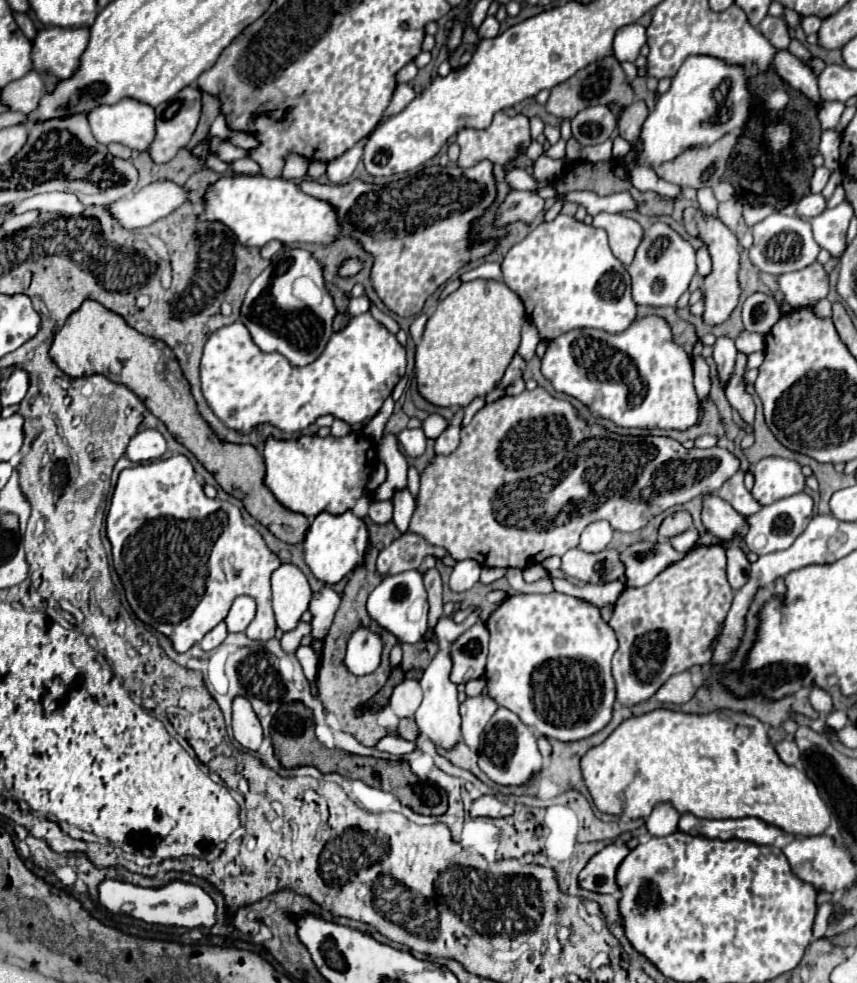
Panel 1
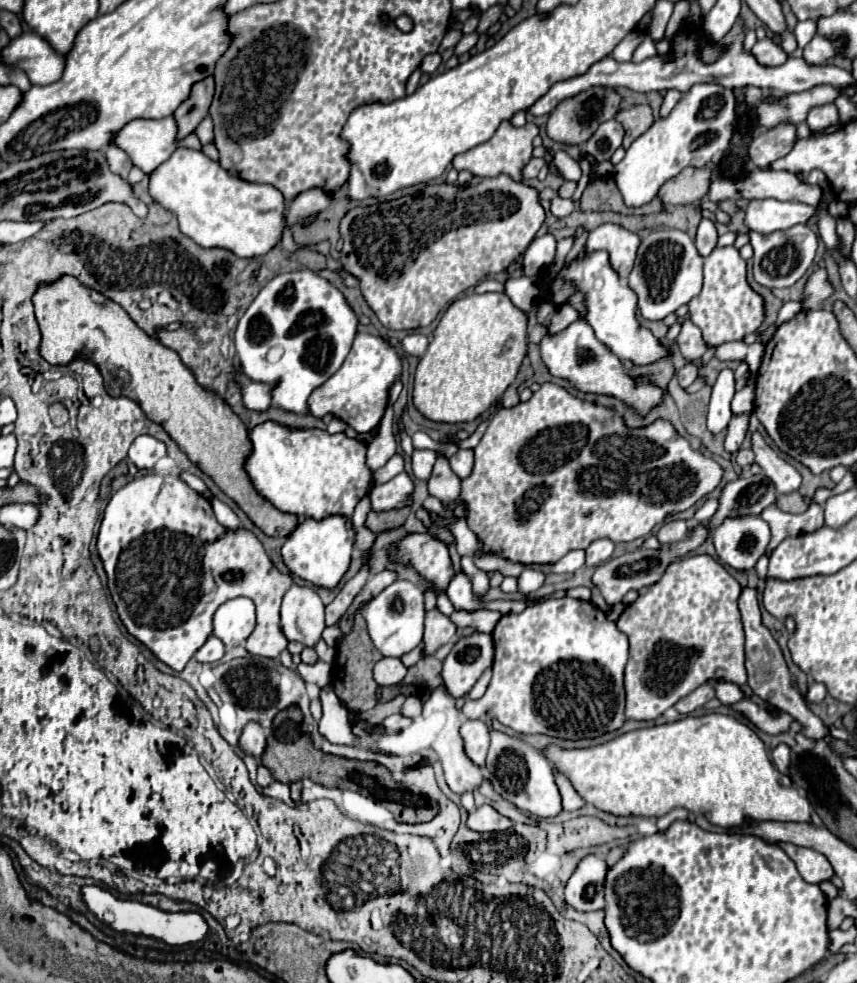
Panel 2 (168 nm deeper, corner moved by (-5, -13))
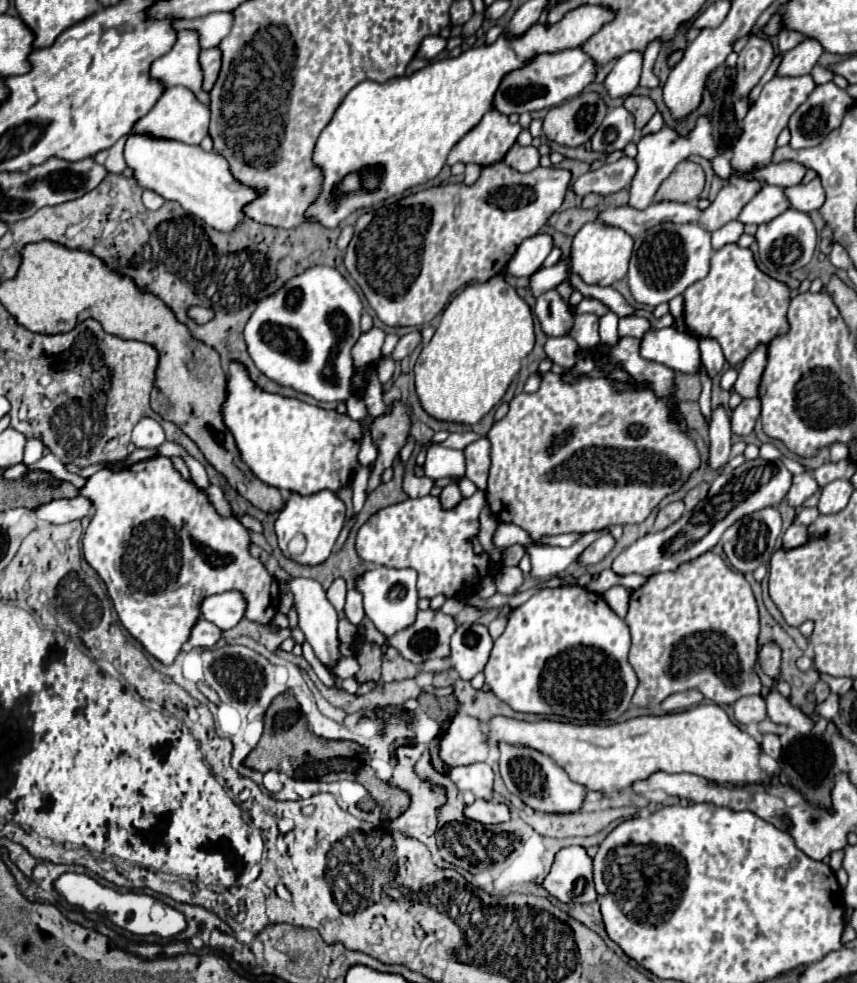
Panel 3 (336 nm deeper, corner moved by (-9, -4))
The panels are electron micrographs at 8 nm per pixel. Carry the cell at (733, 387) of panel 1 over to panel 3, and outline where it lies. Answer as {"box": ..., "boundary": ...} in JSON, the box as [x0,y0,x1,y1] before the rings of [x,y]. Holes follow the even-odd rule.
{"box":[787,472,817,506],"boundary":[[[807,472],[795,474],[789,494],[787,494],[787,500],[791,506],[801,506],[815,490],[817,490],[817,482],[813,480],[811,474],[807,474]]]}

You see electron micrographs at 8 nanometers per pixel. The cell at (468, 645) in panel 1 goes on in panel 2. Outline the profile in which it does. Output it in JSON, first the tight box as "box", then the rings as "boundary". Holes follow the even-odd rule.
{"box":[443,633,493,697],"boundary":[[[473,633],[473,635],[467,635],[467,637],[461,637],[451,653],[447,655],[445,663],[443,663],[443,681],[445,681],[445,687],[447,691],[453,695],[453,697],[465,697],[471,687],[477,683],[477,679],[481,677],[481,673],[493,663],[493,639],[491,635],[487,633]]]}

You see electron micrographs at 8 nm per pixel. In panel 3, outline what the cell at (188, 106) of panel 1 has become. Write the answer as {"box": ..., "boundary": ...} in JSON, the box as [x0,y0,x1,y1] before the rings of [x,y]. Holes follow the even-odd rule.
{"box":[199,48,221,92],"boundary":[[[219,48],[201,50],[201,54],[199,54],[199,64],[201,64],[201,70],[203,70],[203,90],[205,90],[205,92],[211,92],[211,88],[213,88],[213,84],[215,84],[215,80],[217,80],[219,68],[221,68]]]}

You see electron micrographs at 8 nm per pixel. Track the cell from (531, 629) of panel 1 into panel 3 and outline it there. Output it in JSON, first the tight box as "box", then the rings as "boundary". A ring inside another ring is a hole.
{"box":[485,586,637,724],"boundary":[[[563,586],[563,588],[553,588],[553,590],[541,590],[539,594],[535,594],[533,598],[529,598],[525,604],[521,604],[519,608],[515,608],[507,620],[507,628],[505,632],[495,640],[493,644],[493,650],[491,650],[491,656],[489,656],[489,662],[485,666],[485,680],[491,688],[491,692],[503,700],[505,704],[509,704],[515,712],[523,712],[523,714],[547,714],[547,716],[559,716],[559,718],[565,718],[569,722],[577,722],[577,724],[611,724],[615,720],[619,720],[625,710],[629,708],[631,704],[631,696],[635,692],[635,686],[637,686],[637,676],[635,676],[635,670],[631,668],[629,660],[627,660],[627,654],[629,654],[629,644],[631,644],[631,636],[629,636],[629,630],[627,630],[627,624],[623,618],[619,618],[609,606],[607,602],[603,600],[601,594],[595,594],[595,592],[589,592],[581,586]]]}

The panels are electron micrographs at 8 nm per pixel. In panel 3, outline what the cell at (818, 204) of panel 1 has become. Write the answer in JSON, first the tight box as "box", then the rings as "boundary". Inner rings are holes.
{"box":[739,186,789,224],"boundary":[[[763,186],[741,210],[739,220],[743,224],[767,224],[773,218],[781,216],[785,210],[789,210],[789,198],[785,196],[785,190],[781,186]]]}

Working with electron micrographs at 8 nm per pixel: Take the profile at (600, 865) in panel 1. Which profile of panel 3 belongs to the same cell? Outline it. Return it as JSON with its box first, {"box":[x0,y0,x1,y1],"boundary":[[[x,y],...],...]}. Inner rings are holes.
{"box":[543,846,597,904],"boundary":[[[583,846],[559,850],[543,886],[551,896],[567,904],[595,902],[597,892],[593,884],[593,858]]]}

